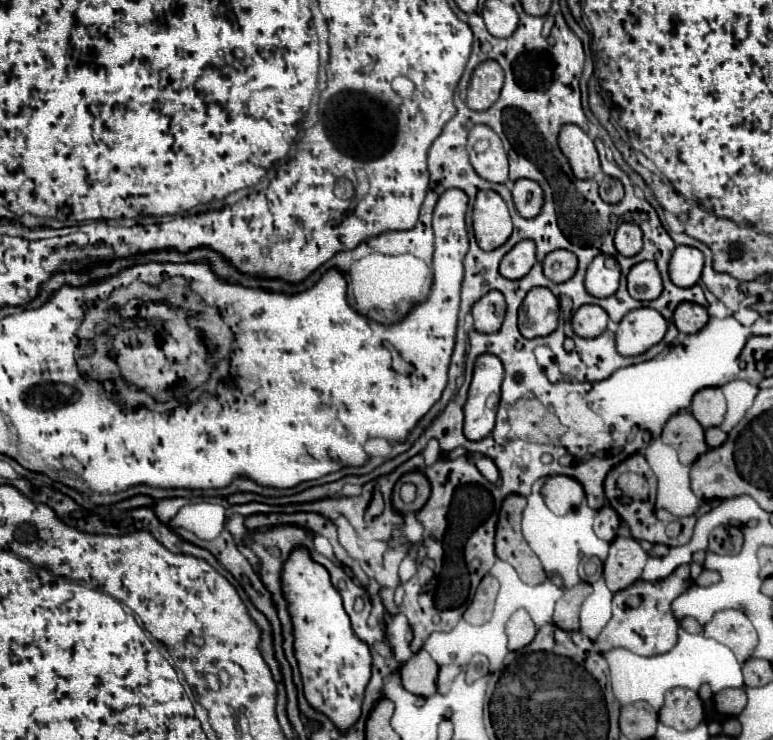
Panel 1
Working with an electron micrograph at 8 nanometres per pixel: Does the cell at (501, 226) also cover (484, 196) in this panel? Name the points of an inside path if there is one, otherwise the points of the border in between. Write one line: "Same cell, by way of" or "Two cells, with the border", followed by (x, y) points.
Same cell, by way of (491, 211)

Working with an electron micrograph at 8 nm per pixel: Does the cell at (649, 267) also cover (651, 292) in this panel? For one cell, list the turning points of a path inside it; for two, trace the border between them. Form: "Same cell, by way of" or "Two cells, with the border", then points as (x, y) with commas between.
Same cell, by way of (653, 291)

